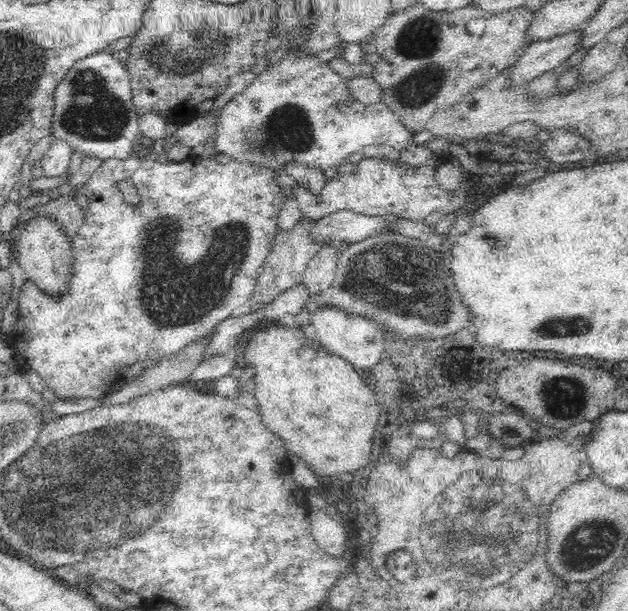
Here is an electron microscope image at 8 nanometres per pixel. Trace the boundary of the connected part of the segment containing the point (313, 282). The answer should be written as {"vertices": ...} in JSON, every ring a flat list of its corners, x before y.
{"vertices":[[329,242,329,245,321,249,317,255,308,262,302,284,308,287,312,295,320,295,333,284,339,250,338,244]]}

